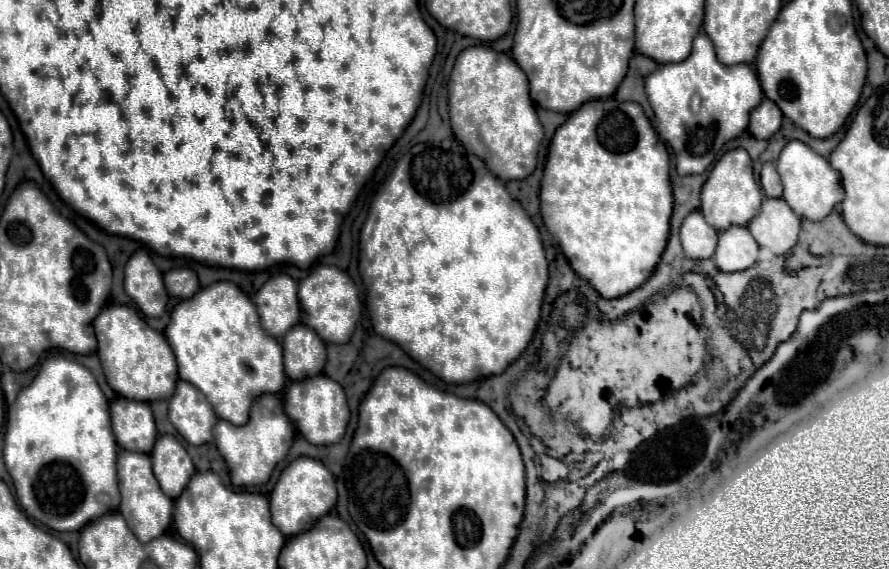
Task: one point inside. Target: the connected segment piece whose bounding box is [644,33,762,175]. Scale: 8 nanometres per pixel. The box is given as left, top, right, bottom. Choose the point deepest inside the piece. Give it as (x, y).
(699, 104)

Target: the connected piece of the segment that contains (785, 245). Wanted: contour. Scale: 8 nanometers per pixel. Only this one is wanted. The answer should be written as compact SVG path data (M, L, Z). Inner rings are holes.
M766 199L762 203L760 215L756 215L750 223L748 229L752 237L756 237L756 243L760 247L766 247L774 255L786 255L798 241L798 231L800 231L800 217L790 209L790 205L784 199Z

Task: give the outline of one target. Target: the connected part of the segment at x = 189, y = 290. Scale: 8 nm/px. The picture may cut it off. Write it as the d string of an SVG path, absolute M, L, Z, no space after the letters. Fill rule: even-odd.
M170 269L168 273L164 273L164 283L166 289L172 297L180 297L180 299L188 299L192 297L192 293L196 293L200 289L198 285L198 275L192 269Z

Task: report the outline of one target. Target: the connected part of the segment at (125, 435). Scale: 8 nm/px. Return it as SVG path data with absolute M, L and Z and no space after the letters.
M118 397L110 405L112 431L122 449L150 453L156 441L156 425L152 409L144 401Z

